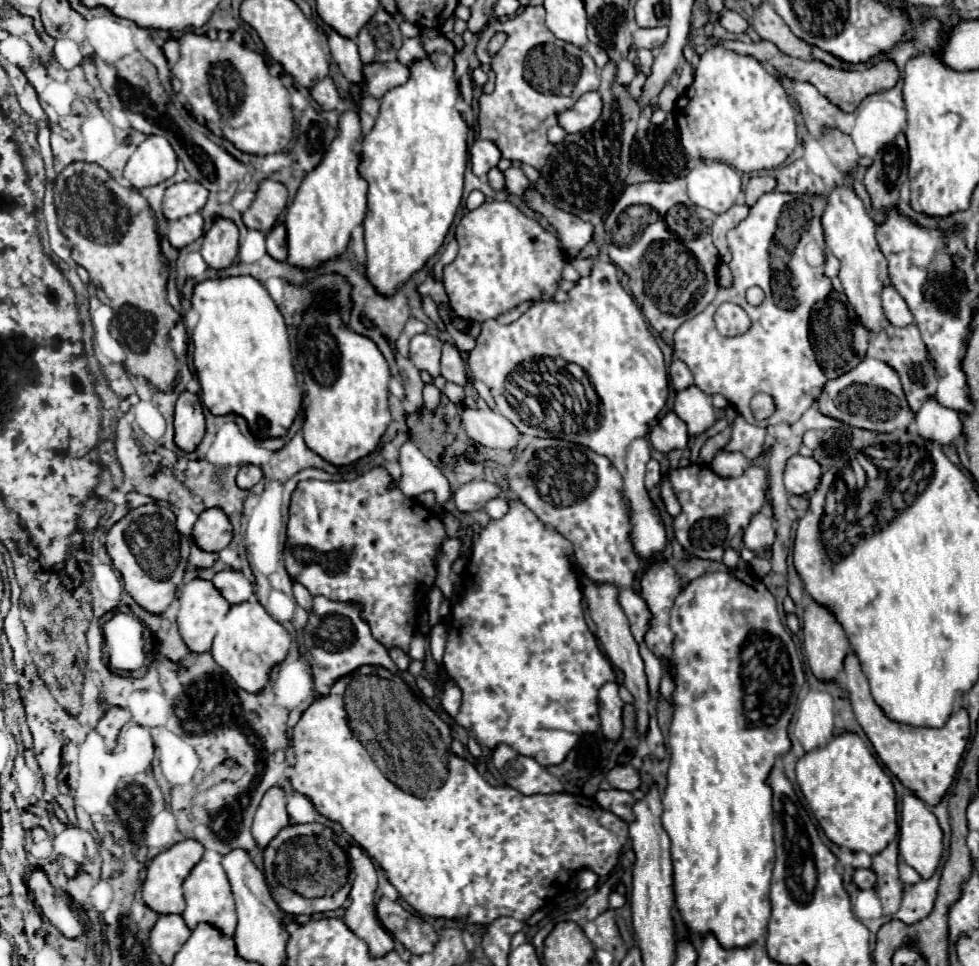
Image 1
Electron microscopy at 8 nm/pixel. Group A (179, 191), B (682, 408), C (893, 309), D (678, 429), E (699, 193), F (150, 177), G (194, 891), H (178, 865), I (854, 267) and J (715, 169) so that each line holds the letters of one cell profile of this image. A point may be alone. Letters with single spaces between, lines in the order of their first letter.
A
B
C
D
E J
F
G
H
I

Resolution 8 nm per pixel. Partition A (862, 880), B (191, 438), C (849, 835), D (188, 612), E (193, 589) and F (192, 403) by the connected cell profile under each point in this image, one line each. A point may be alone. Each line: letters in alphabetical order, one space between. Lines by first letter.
A
B F
C
D E

